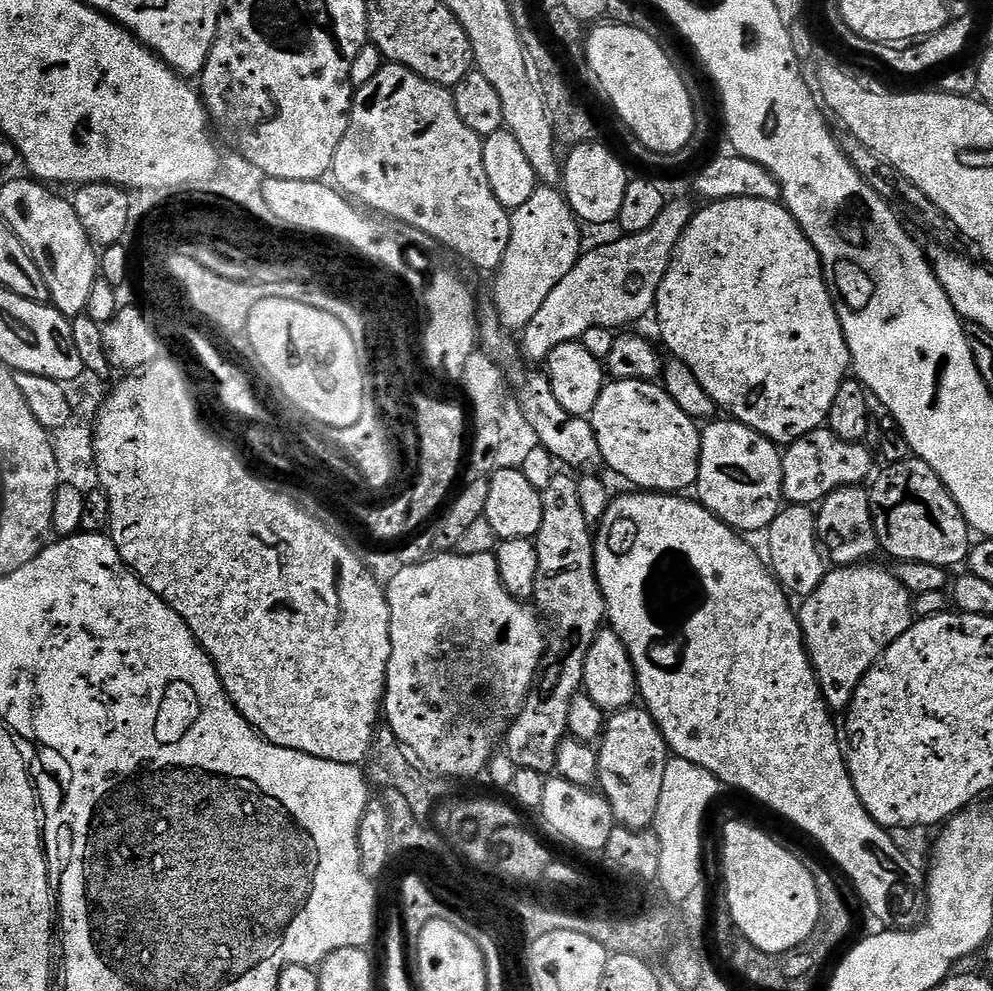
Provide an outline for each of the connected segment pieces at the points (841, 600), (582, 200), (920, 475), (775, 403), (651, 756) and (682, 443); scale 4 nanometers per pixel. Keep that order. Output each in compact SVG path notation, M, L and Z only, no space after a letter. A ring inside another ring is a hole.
M865 562L863 564L845 564L843 566L833 567L831 570L825 571L824 581L818 586L818 590L814 590L814 594L803 597L801 608L798 608L800 617L800 629L804 635L804 644L808 648L808 661L812 663L812 669L816 671L816 681L820 684L820 692L824 696L824 701L828 703L829 709L833 713L843 713L850 706L850 702L854 698L854 690L858 690L858 682L862 682L862 678L876 665L876 660L887 650L893 642L898 638L902 638L902 634L906 634L906 630L914 622L912 615L912 602L914 596L905 588L899 575L894 572L887 572L884 568L879 568L876 562Z
M600 142L590 144L577 144L562 164L562 193L576 219L588 224L608 224L619 221L622 210L622 194L626 194L626 186L630 179L630 173L624 169L624 164L608 148L603 148Z
M915 458L889 464L883 470L870 487L872 521L879 547L899 562L933 564L945 570L952 570L955 564L963 565L970 551L970 529L938 474L926 461Z
M730 198L729 200L713 200L703 205L704 209L697 211L688 228L682 234L678 246L672 255L670 266L662 278L662 286L658 286L654 317L660 327L660 336L671 355L677 360L686 362L702 382L702 390L710 394L713 404L721 413L731 419L738 420L747 428L763 432L773 442L791 442L802 438L807 432L825 427L830 406L834 406L834 397L838 395L838 386L849 375L852 356L848 352L848 343L836 313L834 297L824 279L824 267L818 258L818 250L806 238L806 234L798 226L798 222L780 202L766 202L762 198Z
M643 707L623 708L621 712L613 712L607 717L604 735L598 744L598 788L610 802L612 819L619 827L643 832L655 825L658 798L662 798L662 778L666 778L669 759L668 744L662 738L654 718Z
M651 380L605 383L590 419L598 438L601 461L608 463L632 486L649 492L680 494L695 485L700 465L701 429L697 421L678 410L678 402L659 383Z

